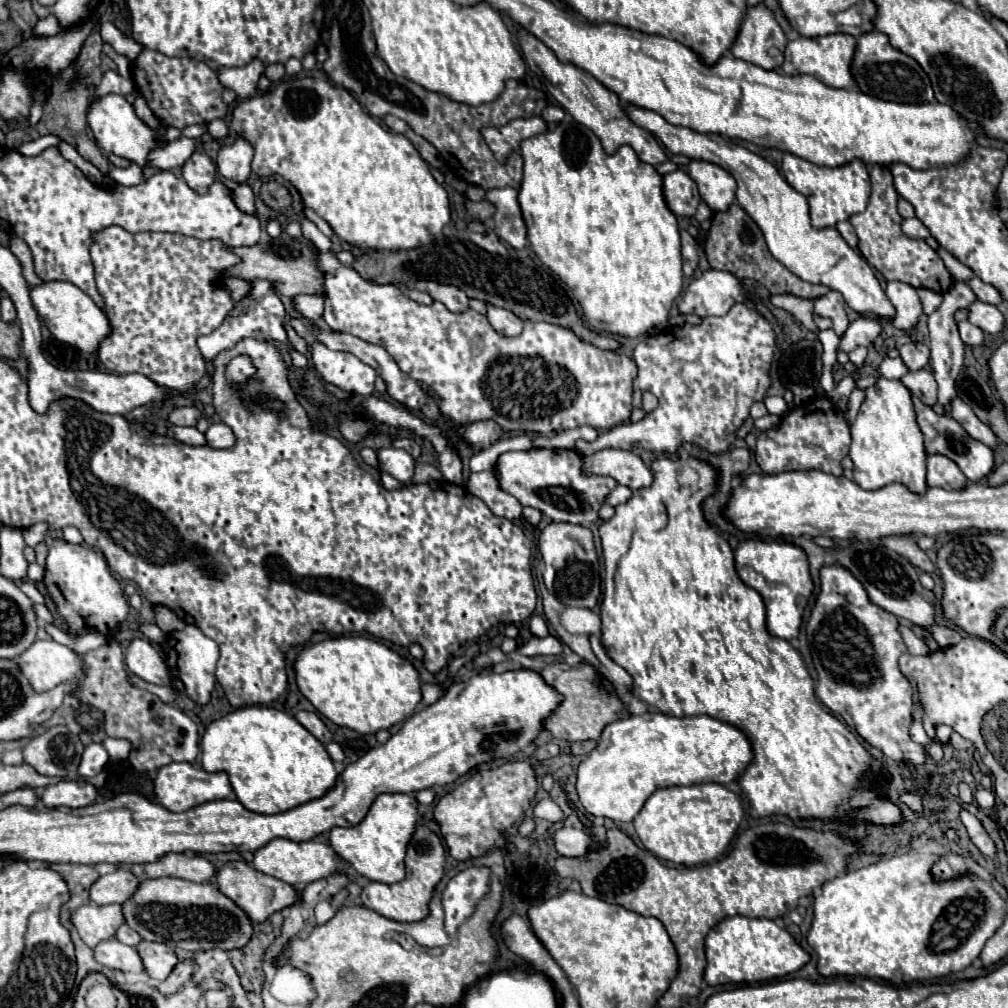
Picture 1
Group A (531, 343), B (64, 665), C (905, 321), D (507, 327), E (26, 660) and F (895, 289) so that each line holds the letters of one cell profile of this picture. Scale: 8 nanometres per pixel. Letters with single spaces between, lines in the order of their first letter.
A
B E
C F
D

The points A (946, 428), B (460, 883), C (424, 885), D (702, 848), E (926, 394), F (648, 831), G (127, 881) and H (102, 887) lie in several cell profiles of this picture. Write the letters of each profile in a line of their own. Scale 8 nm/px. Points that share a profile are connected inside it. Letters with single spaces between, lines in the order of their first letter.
A
B
C
D F
E
G H

